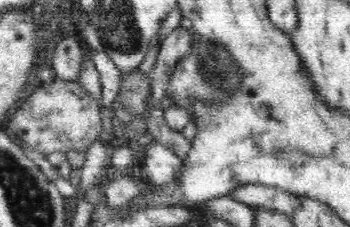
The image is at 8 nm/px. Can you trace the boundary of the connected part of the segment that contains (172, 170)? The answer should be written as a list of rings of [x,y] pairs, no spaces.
[[[153,140],[146,146],[146,162],[141,175],[145,181],[165,186],[179,179],[183,159],[165,144]]]

